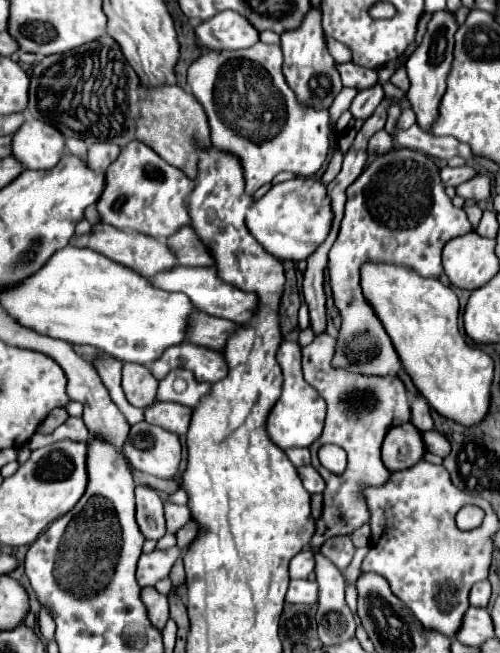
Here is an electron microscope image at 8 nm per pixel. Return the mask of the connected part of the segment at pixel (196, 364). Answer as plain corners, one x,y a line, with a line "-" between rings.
189,341
177,347
169,347
169,351
165,351
165,355
157,359
157,363
149,365
149,369
153,371
153,375
157,375
157,379
163,379
175,367
187,367
195,373
199,381
209,381
209,383
217,383
227,375
225,357
219,351
197,347

